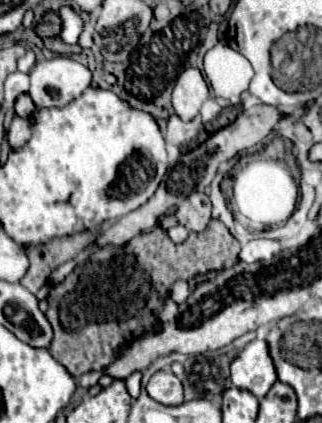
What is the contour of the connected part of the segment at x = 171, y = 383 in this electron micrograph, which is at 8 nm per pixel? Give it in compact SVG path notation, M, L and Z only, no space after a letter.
M160 370L156 372L148 386L146 392L150 394L150 398L154 398L156 402L164 404L164 406L174 406L174 404L182 404L184 402L184 392L182 392L182 384L180 380L168 372L168 370Z

